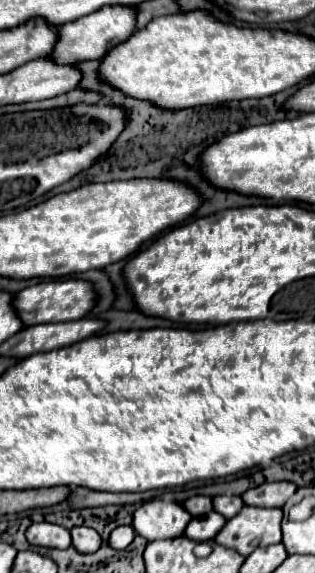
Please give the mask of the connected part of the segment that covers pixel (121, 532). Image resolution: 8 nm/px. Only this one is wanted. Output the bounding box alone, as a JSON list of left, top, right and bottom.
[110,526,134,550]

